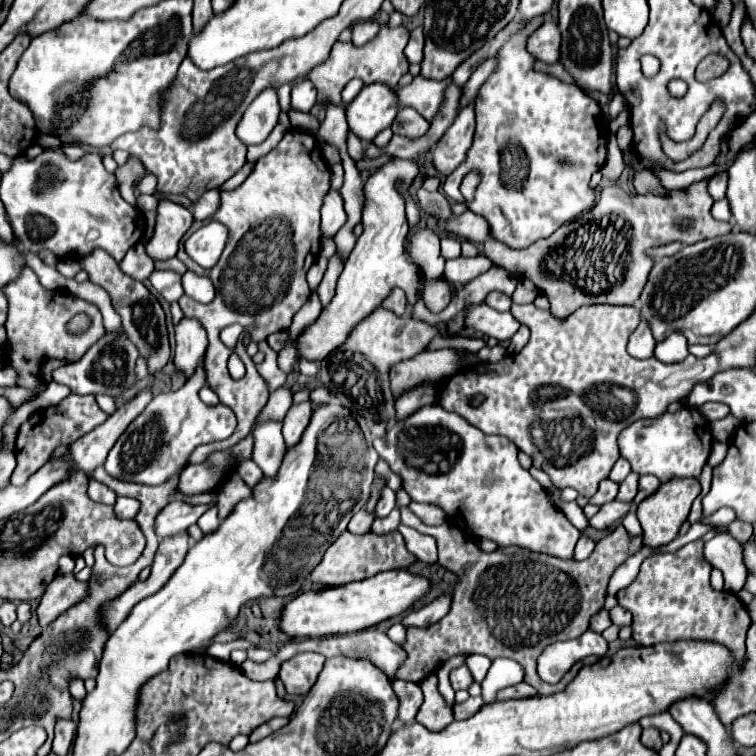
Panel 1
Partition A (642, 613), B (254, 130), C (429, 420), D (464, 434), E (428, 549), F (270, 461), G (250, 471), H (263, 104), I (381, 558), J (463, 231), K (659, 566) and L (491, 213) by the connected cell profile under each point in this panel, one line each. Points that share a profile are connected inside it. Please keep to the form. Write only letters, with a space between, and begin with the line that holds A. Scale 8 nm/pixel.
A K
B H
C D
E
F
G
I
J
L

